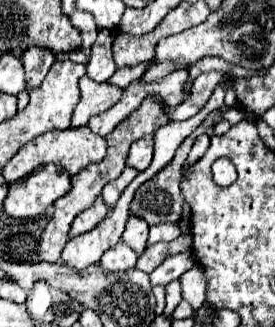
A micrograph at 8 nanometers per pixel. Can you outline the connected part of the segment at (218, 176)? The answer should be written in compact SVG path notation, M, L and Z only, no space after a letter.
M219 158L212 165L212 174L215 183L227 187L237 179L237 171L228 158Z

